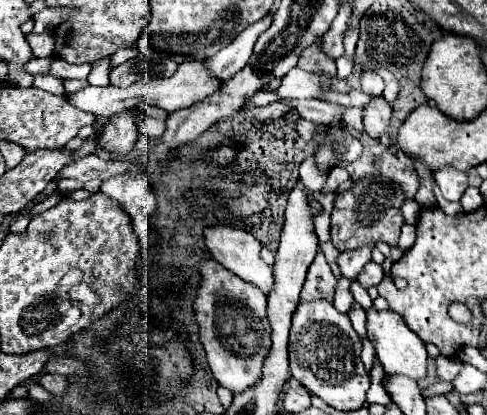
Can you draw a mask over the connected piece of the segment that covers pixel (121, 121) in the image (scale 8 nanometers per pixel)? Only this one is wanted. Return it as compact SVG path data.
M121 111L111 117L111 123L103 129L99 137L99 147L113 155L127 155L133 149L137 139L137 125L131 117L131 111Z

